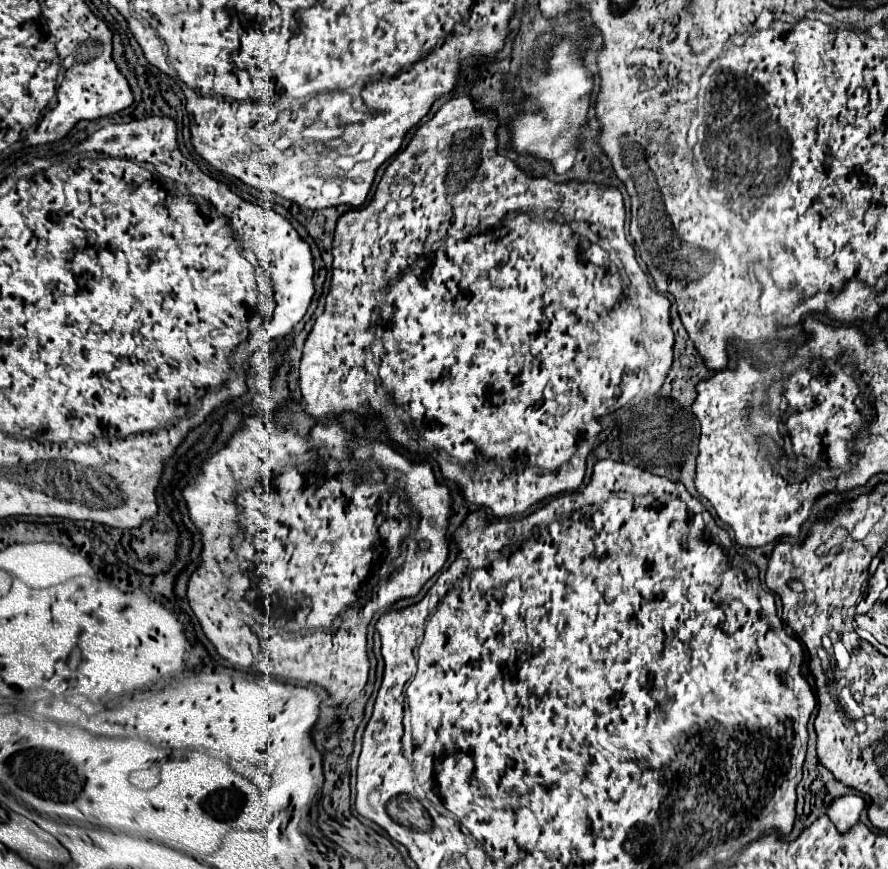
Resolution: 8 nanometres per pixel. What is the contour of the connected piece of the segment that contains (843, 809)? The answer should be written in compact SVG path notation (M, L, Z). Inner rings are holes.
M845 795L845 797L837 797L831 801L831 805L827 807L827 815L835 823L835 827L841 833L845 833L859 821L863 807L865 807L865 803L861 797Z

